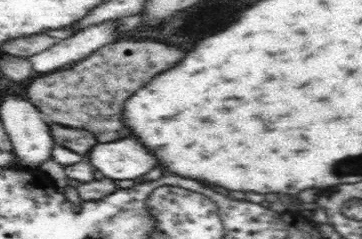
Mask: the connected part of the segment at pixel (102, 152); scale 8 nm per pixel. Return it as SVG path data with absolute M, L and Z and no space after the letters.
M133 139L95 142L82 160L109 179L135 179L155 167L155 159Z

